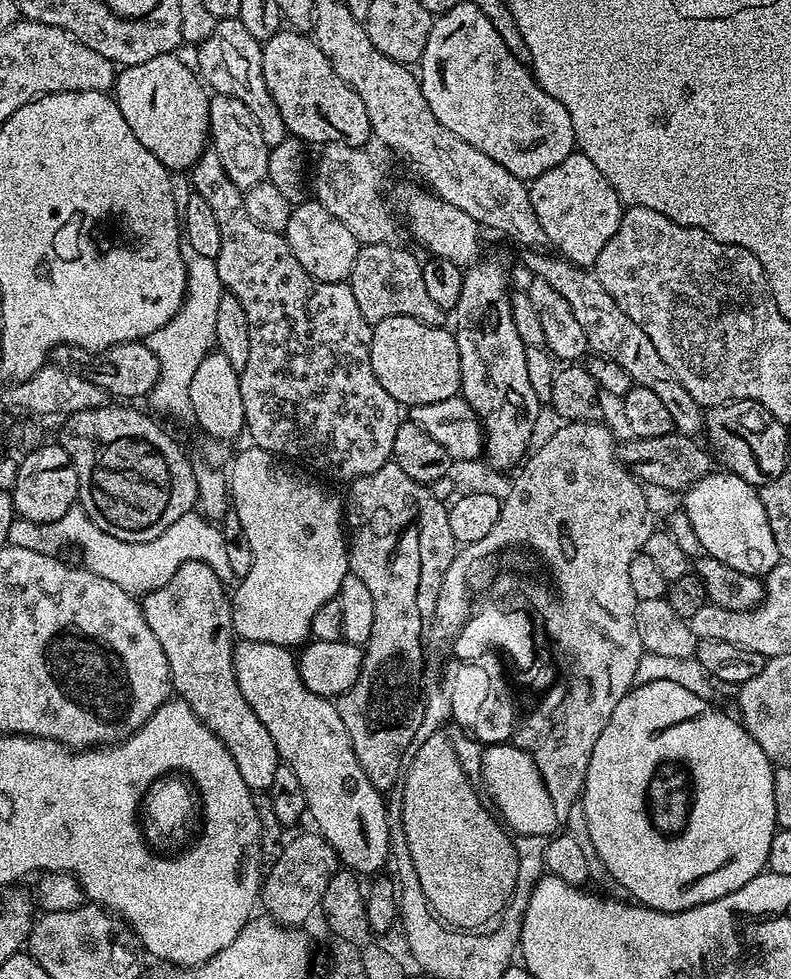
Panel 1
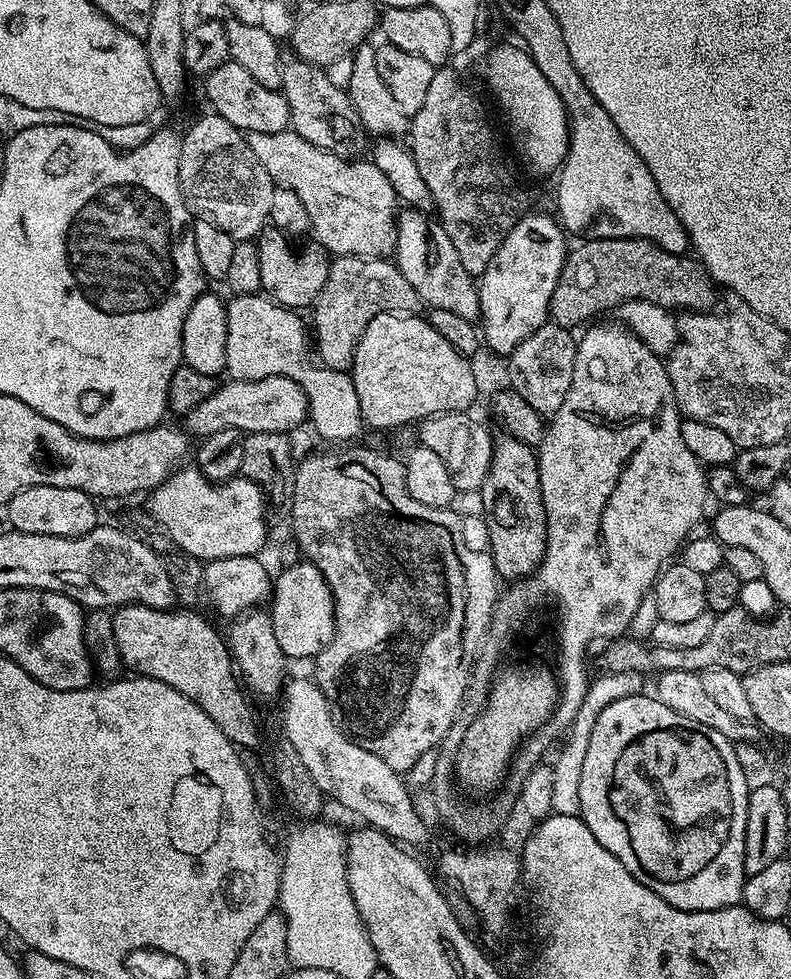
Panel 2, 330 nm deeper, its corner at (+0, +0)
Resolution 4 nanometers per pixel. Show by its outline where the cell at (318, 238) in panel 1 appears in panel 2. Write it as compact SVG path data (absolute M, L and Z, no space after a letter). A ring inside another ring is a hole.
M265 226L255 241L258 250L258 270L262 270L260 287L277 304L293 310L308 310L316 303L318 294L322 294L322 286L326 286L326 274L330 263L329 253L319 244L309 242L305 248L295 252L293 241L282 230Z

